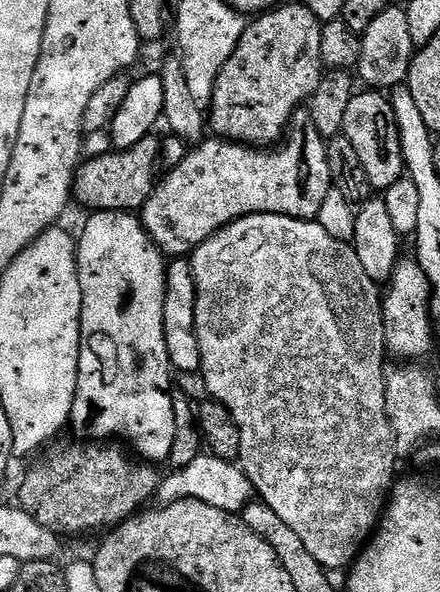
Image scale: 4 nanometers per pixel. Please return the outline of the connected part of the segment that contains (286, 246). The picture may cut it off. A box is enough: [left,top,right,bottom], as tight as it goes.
[191,214,395,572]

